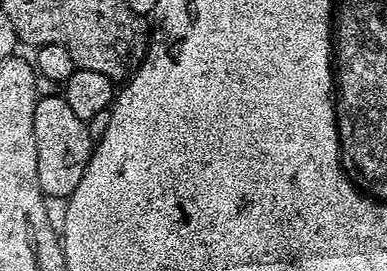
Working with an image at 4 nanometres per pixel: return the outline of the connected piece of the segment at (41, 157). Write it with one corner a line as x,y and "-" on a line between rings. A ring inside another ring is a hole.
39,96
34,108
34,134
36,135
36,171
40,187
45,196
69,198
76,191
80,179
90,162
95,142
86,129
86,122
76,119
72,107
68,107
65,96

